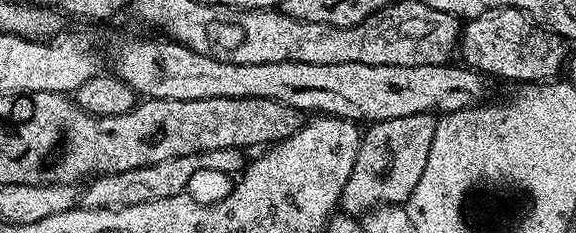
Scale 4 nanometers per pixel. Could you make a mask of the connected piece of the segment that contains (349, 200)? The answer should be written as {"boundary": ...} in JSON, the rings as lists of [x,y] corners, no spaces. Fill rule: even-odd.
{"boundary":[[[431,113],[371,123],[360,139],[358,156],[354,160],[350,180],[346,180],[339,209],[349,216],[363,216],[381,204],[407,203],[418,180],[422,180],[422,172],[426,172],[426,160],[430,160],[430,144],[434,144],[437,121],[437,115]]]}

